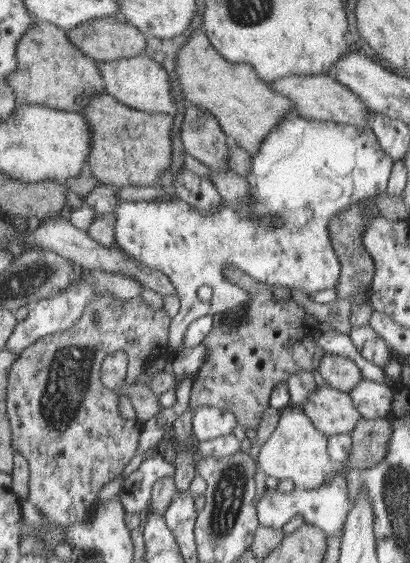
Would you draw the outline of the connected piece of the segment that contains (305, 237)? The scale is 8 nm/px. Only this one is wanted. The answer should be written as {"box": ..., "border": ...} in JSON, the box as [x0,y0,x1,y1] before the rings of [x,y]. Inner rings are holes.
{"box":[85,113,393,351],"border":[[[292,113],[286,114],[279,125],[271,129],[269,135],[263,139],[263,143],[259,145],[258,151],[253,156],[251,155],[252,168],[246,178],[248,179],[248,183],[252,185],[252,201],[250,207],[244,209],[244,213],[240,213],[240,209],[234,209],[234,207],[230,207],[230,205],[224,203],[224,207],[220,209],[218,213],[214,213],[214,215],[212,215],[212,213],[206,213],[206,215],[204,215],[198,213],[198,211],[192,207],[192,204],[186,203],[186,201],[182,201],[180,198],[170,199],[170,201],[166,199],[162,201],[150,201],[150,203],[148,203],[148,201],[120,201],[116,197],[116,191],[114,191],[113,187],[106,184],[94,187],[94,190],[86,197],[85,205],[91,207],[92,211],[98,216],[106,215],[106,213],[114,213],[116,222],[114,222],[115,242],[113,248],[115,250],[126,253],[130,259],[136,259],[136,261],[138,261],[140,265],[144,265],[144,267],[161,271],[172,282],[175,293],[177,293],[181,301],[179,312],[172,319],[170,337],[172,349],[178,351],[183,344],[184,337],[187,335],[188,325],[191,325],[192,321],[199,320],[199,318],[203,316],[230,311],[234,309],[234,307],[238,307],[238,305],[243,305],[243,307],[246,308],[249,301],[251,301],[251,295],[248,291],[224,278],[222,272],[226,267],[235,267],[245,271],[250,277],[253,277],[260,283],[269,285],[269,287],[280,285],[280,287],[288,287],[290,289],[301,289],[307,294],[329,289],[336,290],[340,281],[340,273],[343,272],[343,266],[340,265],[340,259],[339,255],[336,254],[335,245],[332,245],[331,219],[332,217],[336,217],[336,214],[343,212],[344,209],[351,208],[352,205],[366,204],[366,207],[374,207],[374,199],[387,190],[388,177],[390,177],[390,170],[392,169],[393,163],[393,159],[380,145],[379,138],[375,136],[375,132],[366,127],[353,126],[342,122],[308,120],[301,118],[296,113]]]}

